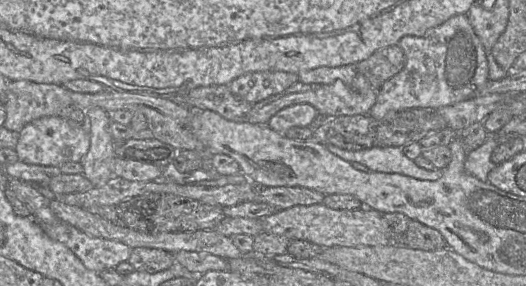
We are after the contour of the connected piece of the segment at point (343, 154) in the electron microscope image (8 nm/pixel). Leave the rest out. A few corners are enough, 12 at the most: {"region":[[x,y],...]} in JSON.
{"region":[[326,141],[340,158],[369,170],[436,181],[443,170],[426,170],[402,147],[344,150]]}

